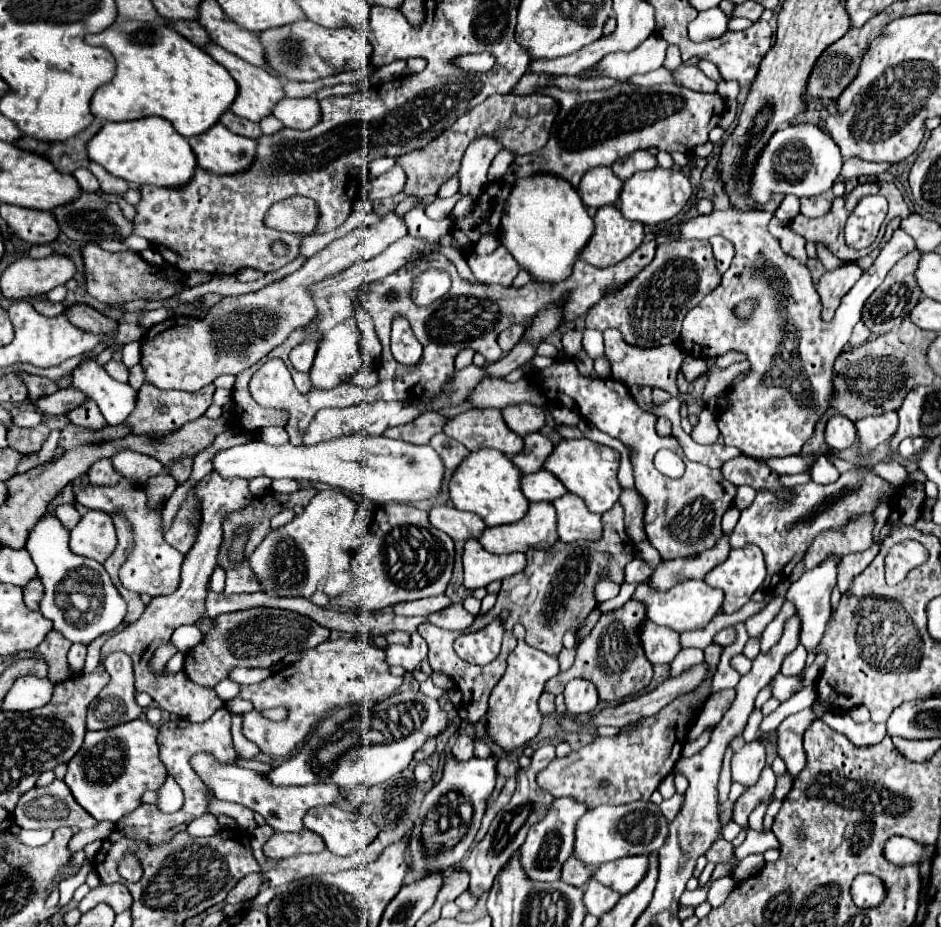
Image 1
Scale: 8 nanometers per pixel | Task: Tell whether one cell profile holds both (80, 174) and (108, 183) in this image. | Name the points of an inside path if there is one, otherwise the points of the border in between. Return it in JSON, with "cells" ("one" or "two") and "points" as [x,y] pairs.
{"cells":"two","points":[[88,168],[89,171],[91,171],[91,173],[93,173],[93,175],[97,178],[97,181],[99,181],[100,189]]}

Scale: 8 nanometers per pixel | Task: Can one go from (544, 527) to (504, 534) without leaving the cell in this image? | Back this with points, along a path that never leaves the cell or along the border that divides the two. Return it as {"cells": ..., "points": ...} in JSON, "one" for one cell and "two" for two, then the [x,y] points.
{"cells":"one","points":[[525,535]]}

